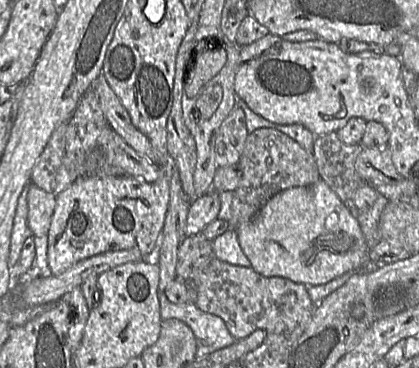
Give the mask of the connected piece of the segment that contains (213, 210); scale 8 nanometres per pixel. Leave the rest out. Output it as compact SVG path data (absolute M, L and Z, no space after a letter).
M210 190L197 199L192 199L189 207L184 236L201 234L203 229L214 221L220 210L219 193Z

